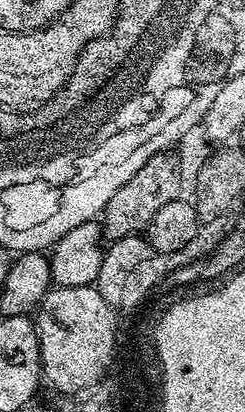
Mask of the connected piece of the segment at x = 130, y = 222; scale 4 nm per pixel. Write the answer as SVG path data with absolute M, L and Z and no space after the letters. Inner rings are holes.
M172 153L151 155L138 169L138 173L110 197L110 201L102 212L102 226L105 240L121 239L127 235L141 234L154 221L154 213L162 209L162 205L170 205L170 201L181 198L180 163Z

